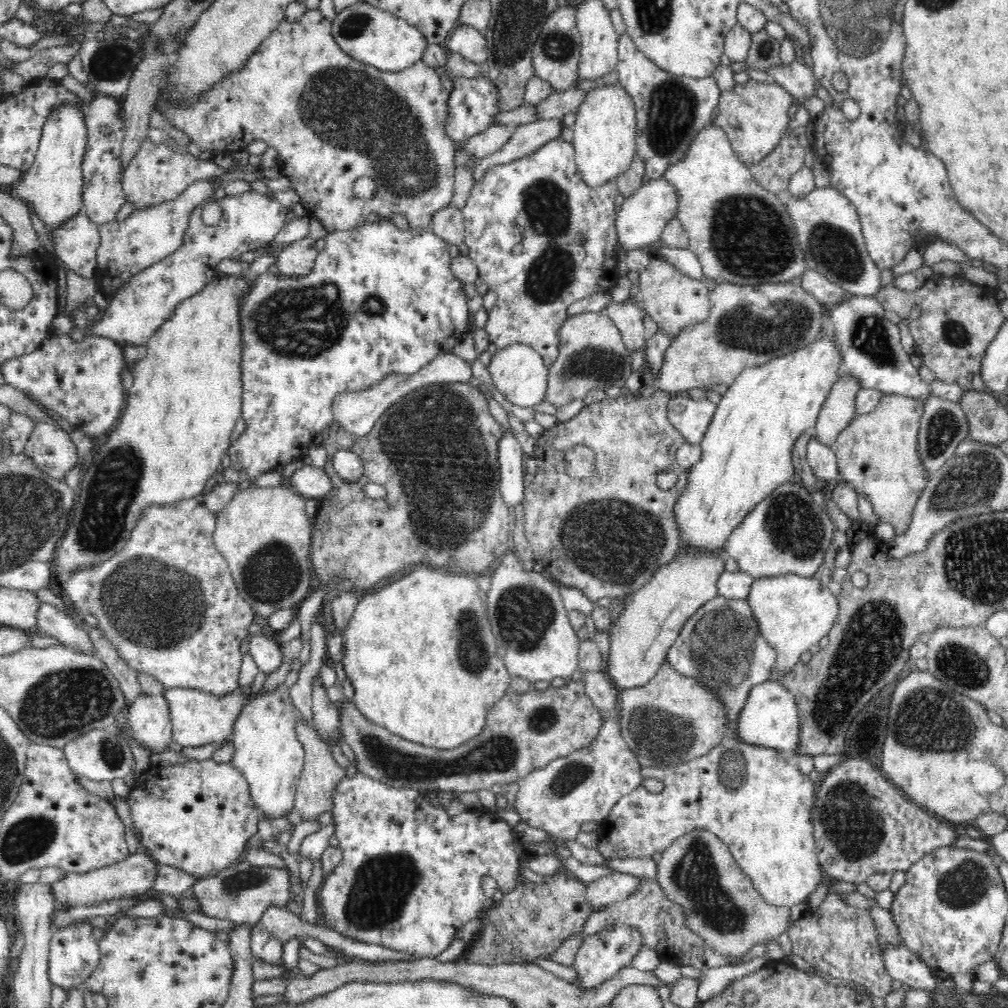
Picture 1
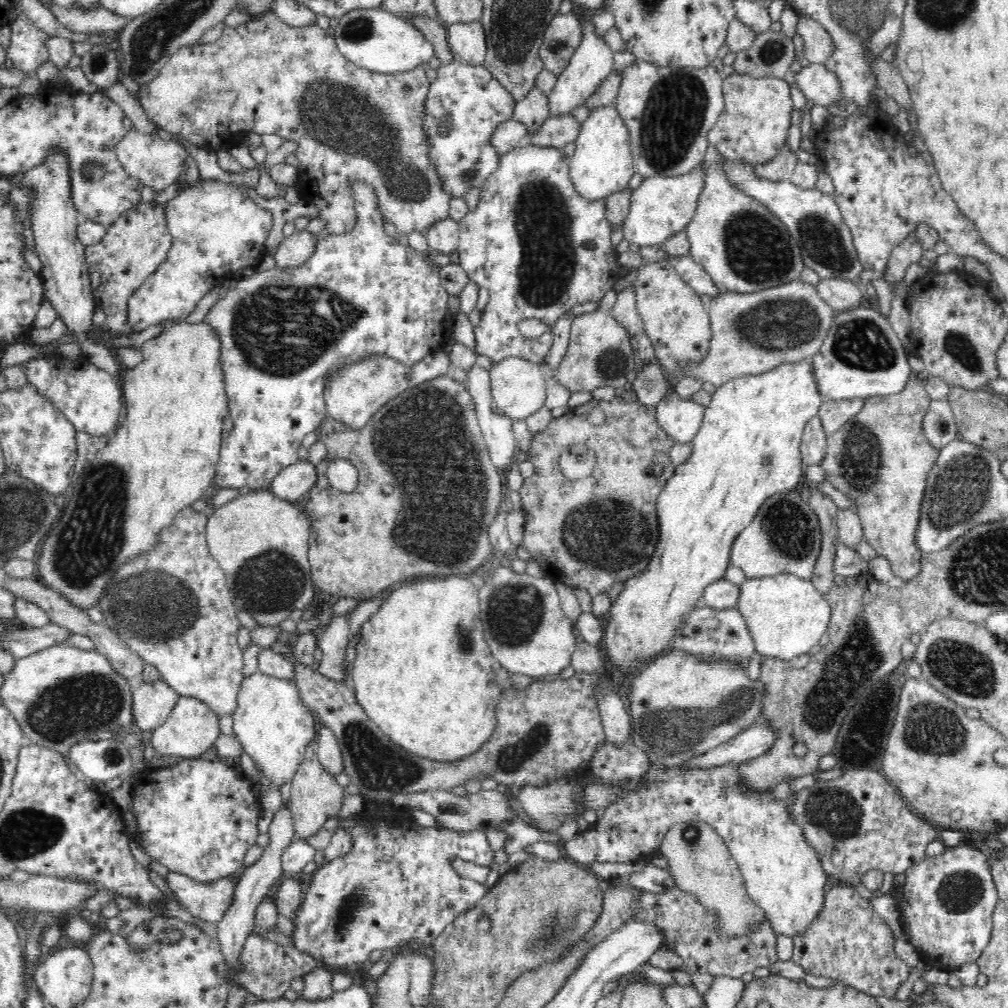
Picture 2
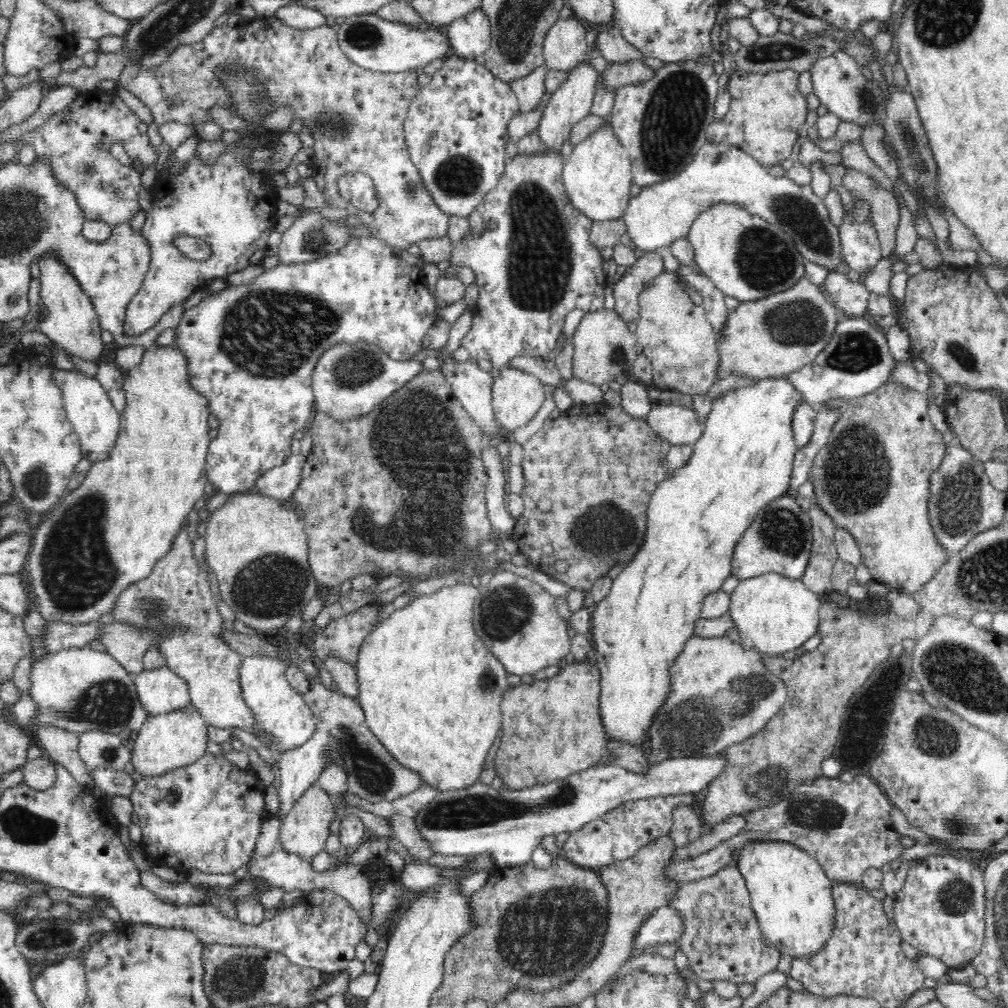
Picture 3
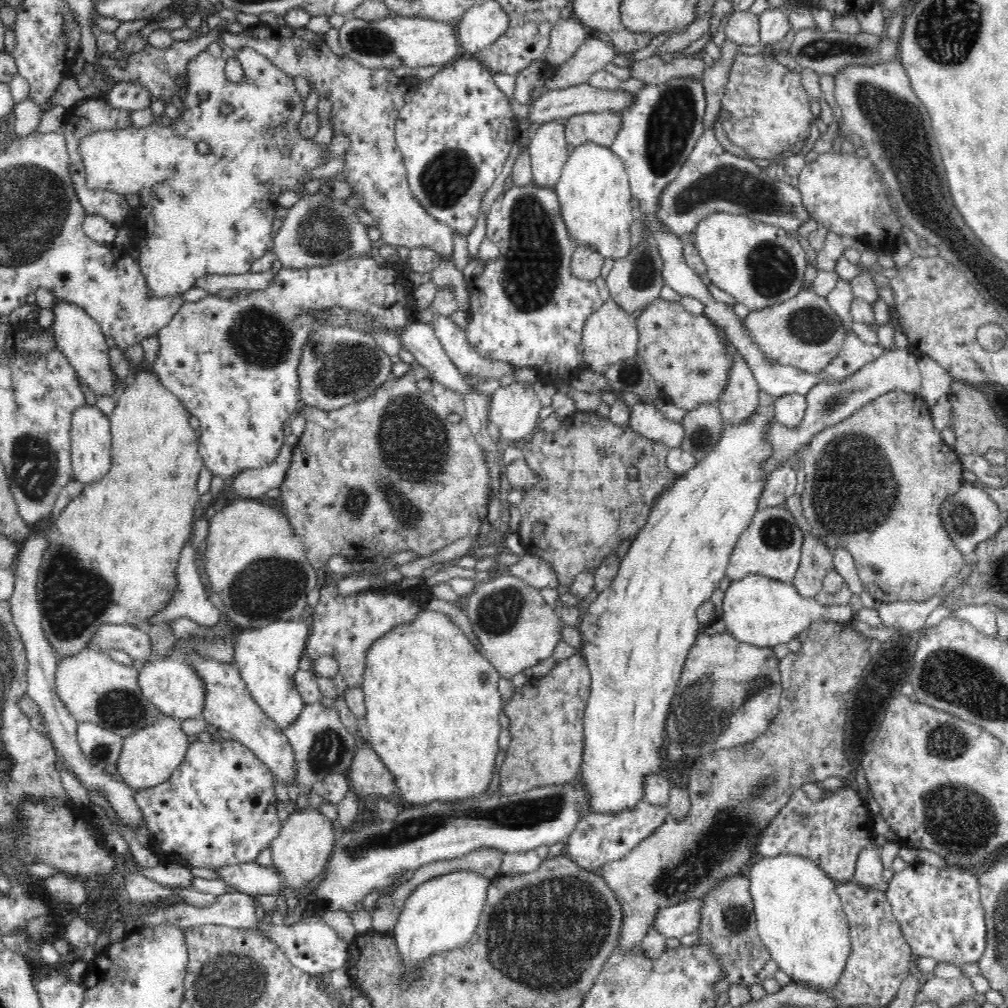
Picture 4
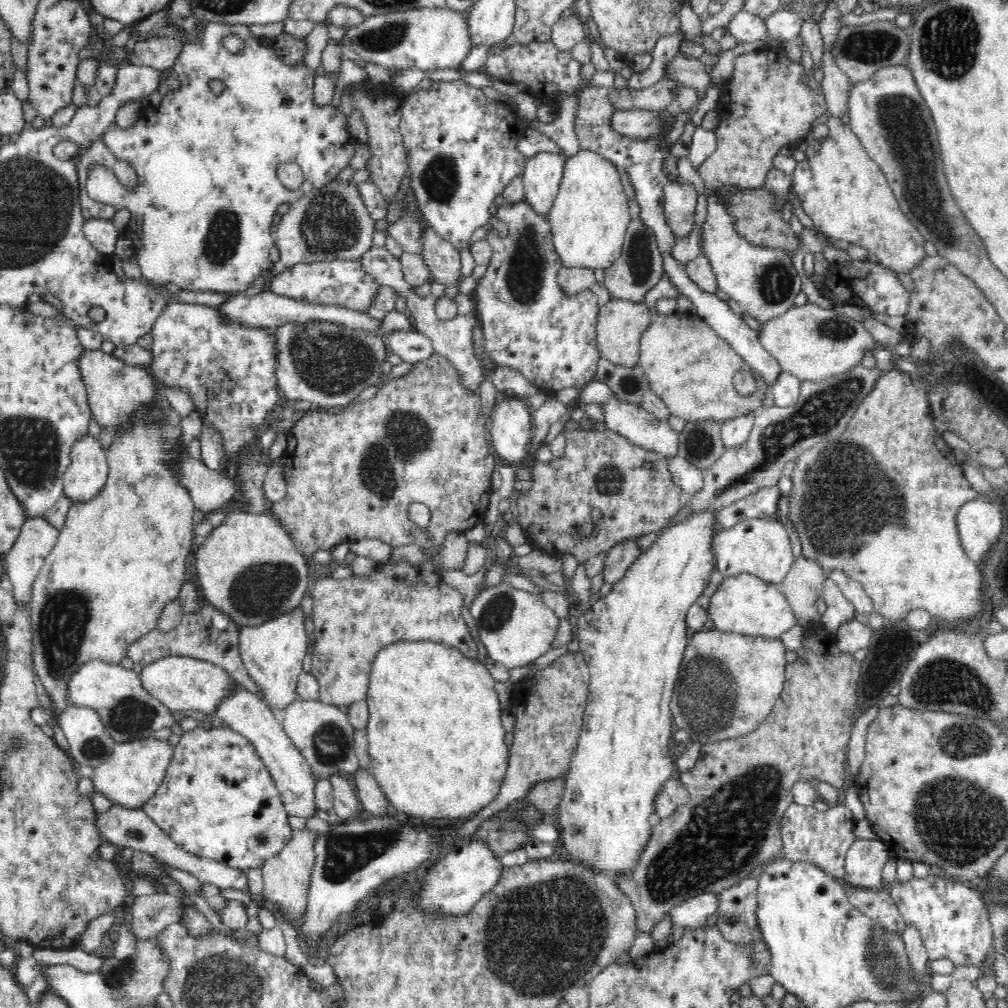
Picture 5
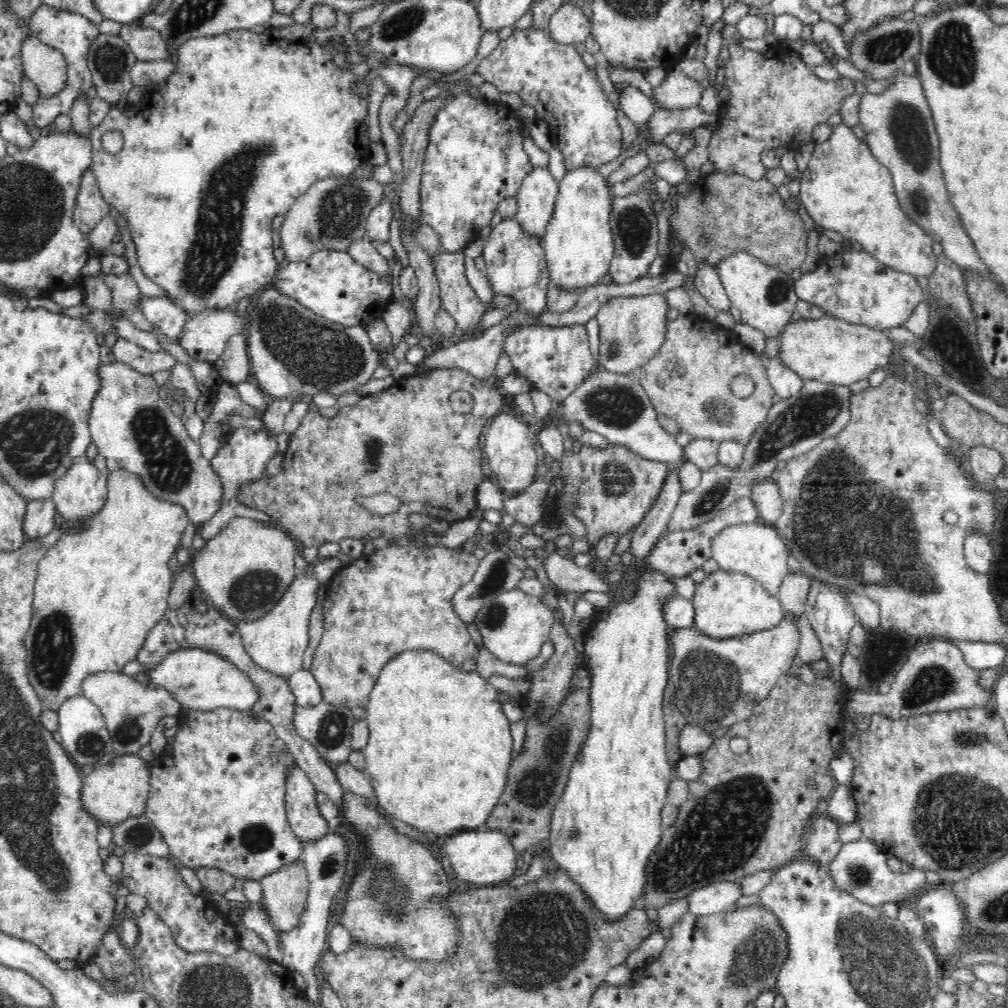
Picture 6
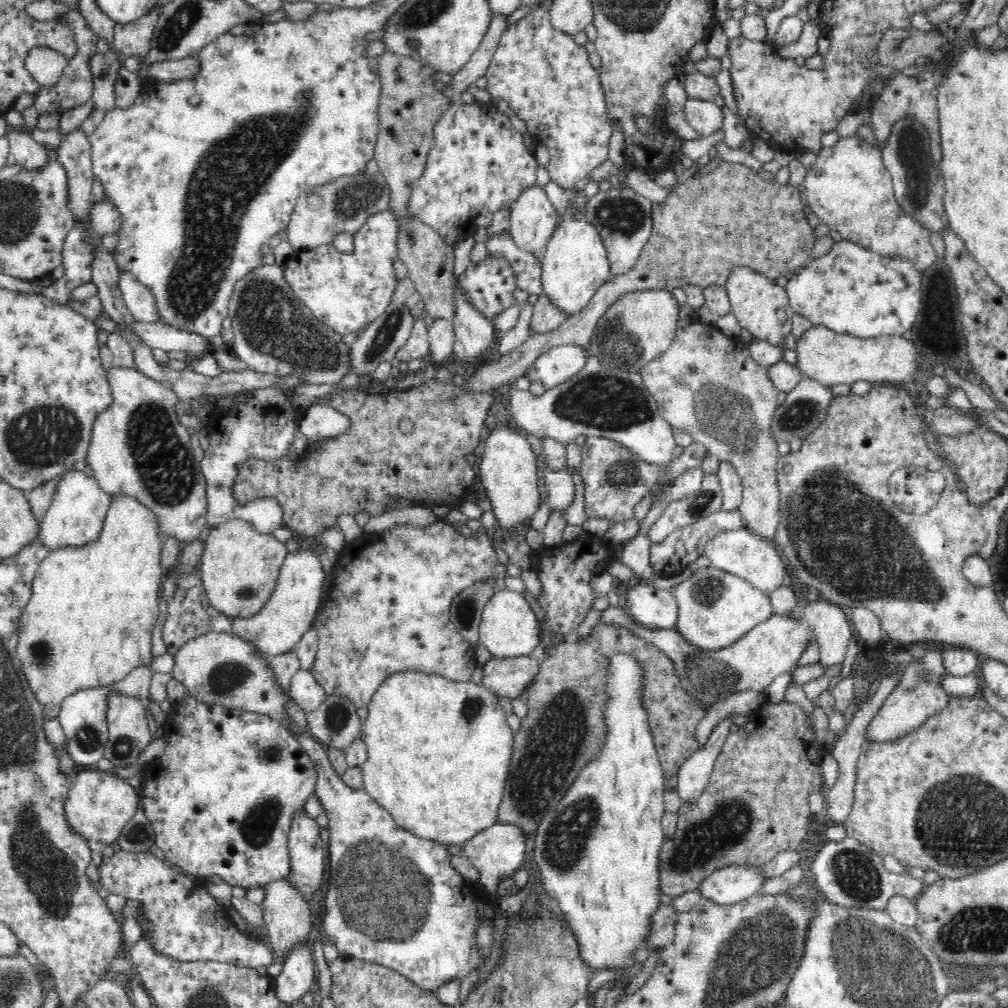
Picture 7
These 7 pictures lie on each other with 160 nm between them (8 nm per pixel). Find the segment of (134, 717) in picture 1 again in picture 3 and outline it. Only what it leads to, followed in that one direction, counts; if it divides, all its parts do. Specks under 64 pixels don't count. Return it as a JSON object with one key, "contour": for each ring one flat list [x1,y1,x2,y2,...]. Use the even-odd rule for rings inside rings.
{"contour":[[165,665,134,676,138,698,150,715,166,714,191,705,186,679]]}

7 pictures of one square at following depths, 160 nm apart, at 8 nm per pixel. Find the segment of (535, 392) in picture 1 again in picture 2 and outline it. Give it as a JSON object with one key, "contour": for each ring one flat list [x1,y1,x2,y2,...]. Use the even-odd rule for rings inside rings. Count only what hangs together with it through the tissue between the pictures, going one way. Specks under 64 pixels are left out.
{"contour":[[517,358,504,359,499,364,492,364,489,374,494,402,510,420,526,420,531,414,545,406,547,386,544,372,538,363]]}

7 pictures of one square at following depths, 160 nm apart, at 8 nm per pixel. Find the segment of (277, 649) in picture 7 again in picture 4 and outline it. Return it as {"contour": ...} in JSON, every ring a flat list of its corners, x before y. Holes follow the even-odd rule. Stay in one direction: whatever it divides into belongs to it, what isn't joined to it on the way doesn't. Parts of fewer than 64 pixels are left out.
{"contour":[[283,620,260,628,240,629,234,648,236,667,256,703,280,727,284,728,295,719,305,705,295,687,295,674,300,668,300,658,305,654,308,624,296,620]]}

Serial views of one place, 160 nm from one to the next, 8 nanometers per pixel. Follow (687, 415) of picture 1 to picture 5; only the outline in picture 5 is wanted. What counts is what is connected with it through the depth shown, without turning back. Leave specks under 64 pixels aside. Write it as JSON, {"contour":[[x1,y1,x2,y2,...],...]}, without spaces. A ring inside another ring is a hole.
{"contour":[[594,379,589,384,579,389,576,405,581,409,586,406,600,406,604,412,604,426,606,431,616,432,617,436,628,440,631,444,642,448,644,451,661,454,668,460,674,458,679,452,679,434,667,422,656,420,641,404,634,401,622,400,616,396,610,386]]}

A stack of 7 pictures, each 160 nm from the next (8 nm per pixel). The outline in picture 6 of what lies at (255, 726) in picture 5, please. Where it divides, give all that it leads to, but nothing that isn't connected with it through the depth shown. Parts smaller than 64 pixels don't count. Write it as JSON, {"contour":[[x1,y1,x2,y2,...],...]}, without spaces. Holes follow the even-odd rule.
{"contour":[[292,766,288,770,285,810,292,833,302,847,319,842,328,834,327,821,318,811,316,790,303,770]]}

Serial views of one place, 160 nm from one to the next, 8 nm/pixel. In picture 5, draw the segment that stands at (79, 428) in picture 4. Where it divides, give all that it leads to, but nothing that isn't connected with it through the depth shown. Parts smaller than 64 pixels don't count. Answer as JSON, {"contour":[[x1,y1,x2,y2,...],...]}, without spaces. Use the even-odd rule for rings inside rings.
{"contour":[[86,436,80,440,72,450,70,466,62,475,63,495,71,502,71,504,84,504,88,500,98,496,107,481,108,469,106,460,106,451,102,448,100,440,92,436]]}

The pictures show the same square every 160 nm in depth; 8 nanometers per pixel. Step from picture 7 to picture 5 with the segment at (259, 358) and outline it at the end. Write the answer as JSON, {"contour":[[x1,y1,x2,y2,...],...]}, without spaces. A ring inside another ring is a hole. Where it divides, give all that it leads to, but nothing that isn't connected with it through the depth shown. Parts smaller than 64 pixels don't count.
{"contour":[[392,310,376,330,363,332,340,323,318,320,289,321,269,330,274,337,275,355,273,376,280,395,292,403,307,400,324,407,346,406,360,393,378,383,381,365,387,360,389,351,386,339,391,333,412,328,408,314]]}

